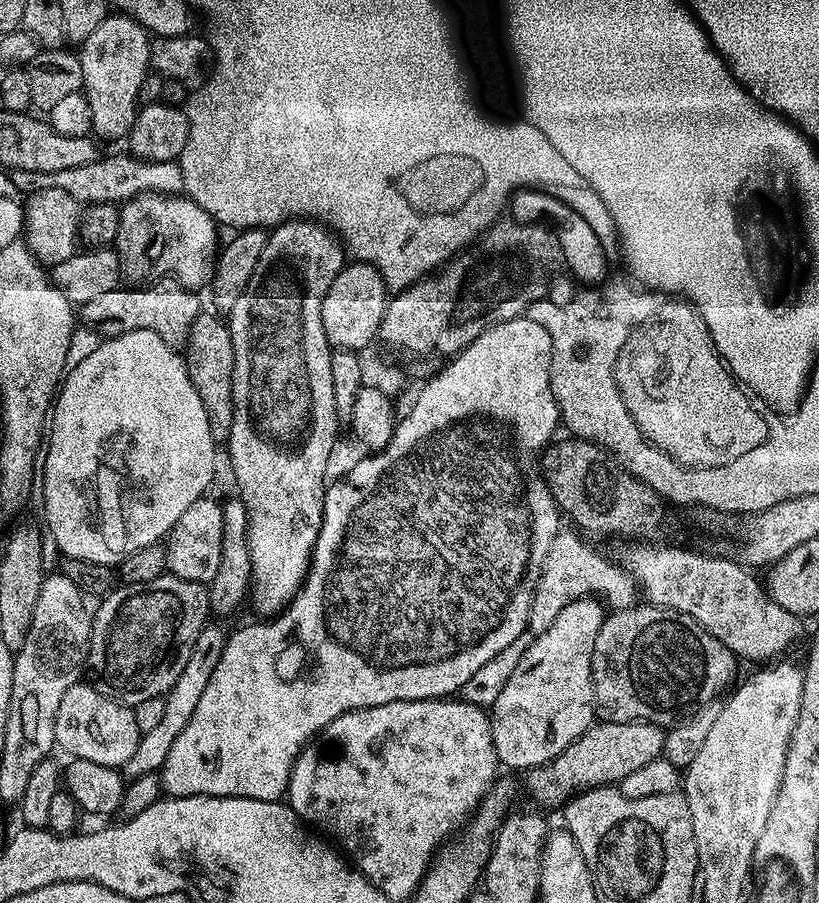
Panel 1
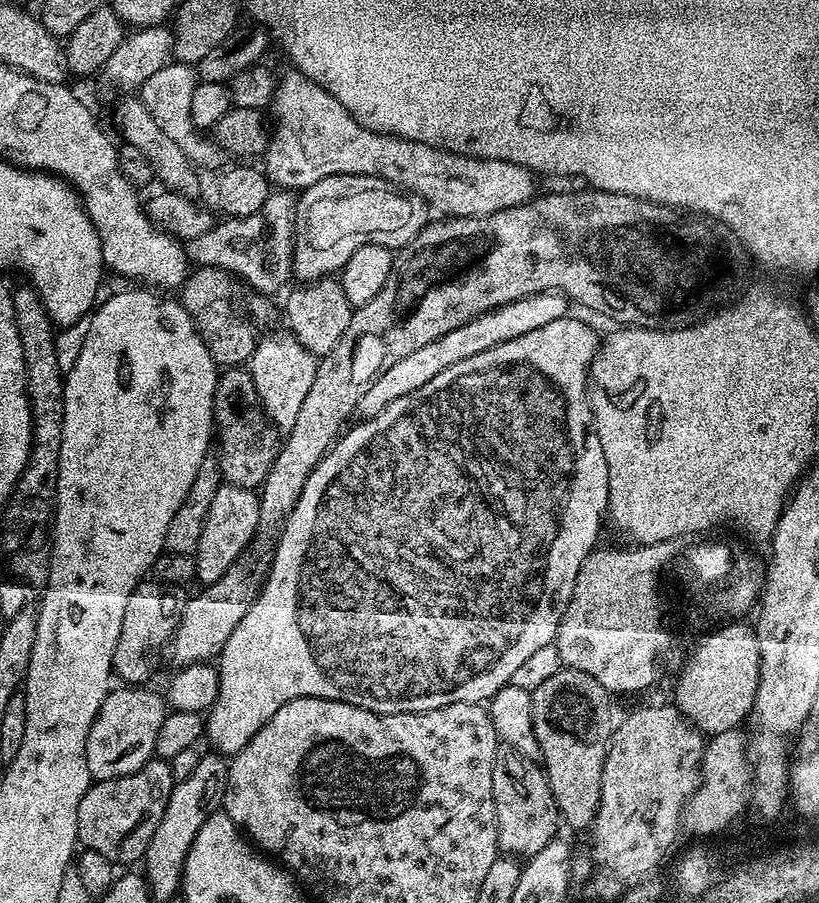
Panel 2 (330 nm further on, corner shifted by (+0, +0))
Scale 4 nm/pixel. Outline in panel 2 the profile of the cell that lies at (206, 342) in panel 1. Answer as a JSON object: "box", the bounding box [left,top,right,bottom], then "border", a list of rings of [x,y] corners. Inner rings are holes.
{"box":[212,367,278,489],"border":[[[247,367],[229,368],[219,373],[212,403],[212,419],[215,458],[220,464],[221,481],[239,488],[259,489],[266,474],[270,474],[278,440],[272,437],[273,429],[264,414],[254,378],[248,373]]]}

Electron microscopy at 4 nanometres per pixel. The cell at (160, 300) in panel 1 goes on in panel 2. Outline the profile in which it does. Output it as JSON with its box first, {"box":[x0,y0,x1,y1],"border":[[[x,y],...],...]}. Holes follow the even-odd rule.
{"box":[178,266,258,370],"border":[[[196,266],[189,271],[188,277],[178,289],[180,304],[186,314],[190,314],[206,350],[210,350],[210,358],[224,370],[247,365],[258,339],[257,325],[250,319],[242,300],[240,304],[235,282],[231,272]]]}

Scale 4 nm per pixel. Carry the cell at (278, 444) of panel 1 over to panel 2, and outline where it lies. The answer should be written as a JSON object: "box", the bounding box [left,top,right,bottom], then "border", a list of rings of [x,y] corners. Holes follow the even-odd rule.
{"box":[292,176,430,281],"border":[[[331,176],[303,189],[296,202],[296,241],[292,251],[292,275],[297,281],[322,280],[339,273],[350,262],[350,254],[358,246],[377,244],[399,250],[408,244],[429,223],[430,209],[421,196],[405,192],[382,178],[373,176]]]}

